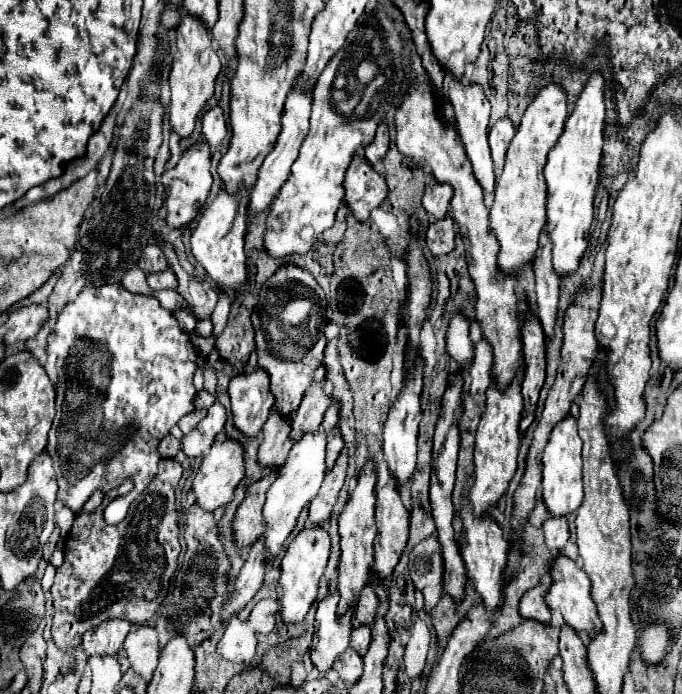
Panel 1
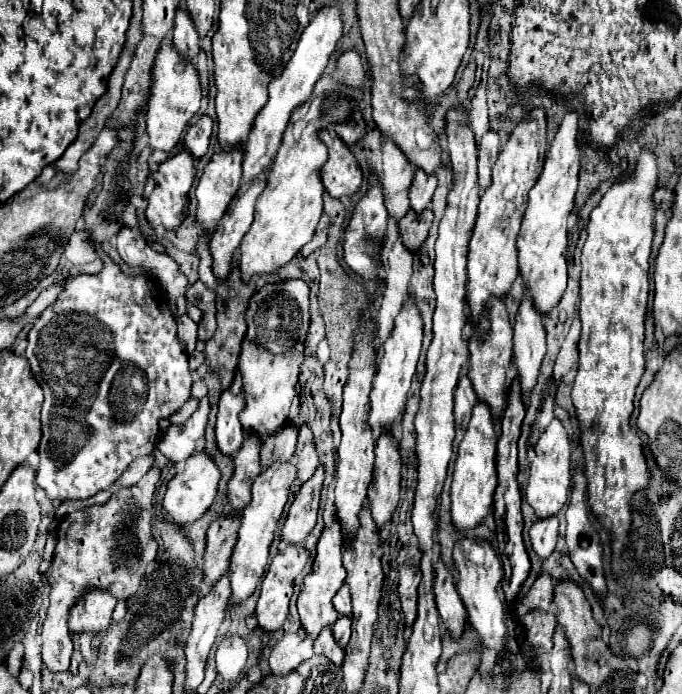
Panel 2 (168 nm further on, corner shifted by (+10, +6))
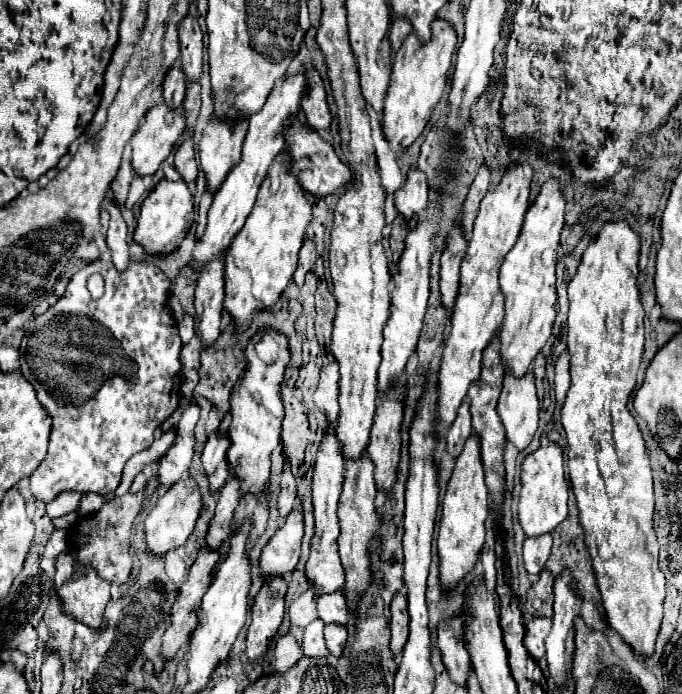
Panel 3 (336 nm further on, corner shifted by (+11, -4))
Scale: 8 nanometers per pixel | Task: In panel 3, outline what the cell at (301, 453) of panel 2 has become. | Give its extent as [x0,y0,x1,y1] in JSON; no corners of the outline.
[278,463,296,517]

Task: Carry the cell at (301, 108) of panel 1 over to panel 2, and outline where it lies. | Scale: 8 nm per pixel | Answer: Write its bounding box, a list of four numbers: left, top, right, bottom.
[209,173,265,279]

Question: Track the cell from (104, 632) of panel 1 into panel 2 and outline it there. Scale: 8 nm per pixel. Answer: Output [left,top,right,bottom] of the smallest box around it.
[69,589,117,633]

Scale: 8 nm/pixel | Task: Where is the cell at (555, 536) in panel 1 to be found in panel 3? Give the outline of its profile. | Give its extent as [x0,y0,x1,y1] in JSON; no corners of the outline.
[524,535,552,575]

